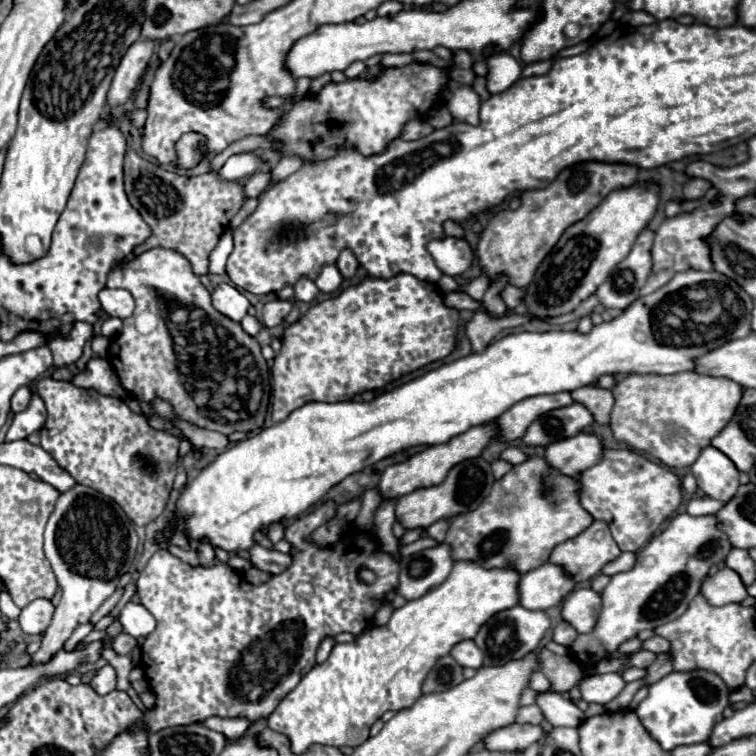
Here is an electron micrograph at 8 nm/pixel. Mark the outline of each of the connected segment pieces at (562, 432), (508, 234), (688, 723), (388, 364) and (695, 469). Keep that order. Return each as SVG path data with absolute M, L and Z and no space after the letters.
M573 402L565 408L551 410L543 416L539 416L525 432L523 444L527 446L549 446L553 442L577 436L587 426L593 424L591 412L579 404Z
M577 164L565 168L547 188L529 190L521 196L521 206L517 210L497 212L487 228L481 232L477 244L479 268L489 278L505 276L509 284L517 288L525 288L543 262L543 258L551 252L551 248L559 242L561 234L575 222L583 220L591 210L595 210L601 200L619 188L629 188L637 182L637 168L627 164Z
M709 670L669 672L659 682L649 686L647 698L635 708L645 730L661 744L663 750L671 750L681 744L707 742L711 728L723 720L723 710L729 706L729 686Z
M399 274L389 280L367 278L355 288L343 290L337 298L313 306L299 322L285 328L283 348L275 356L273 374L273 422L285 420L305 402L351 400L365 390L379 390L387 378L399 378L415 372L429 362L443 360L455 346L459 312L443 304L437 284L423 282L411 274Z
M703 448L695 464L691 466L691 472L697 480L697 486L709 498L727 502L731 496L735 496L739 488L739 470L717 448Z

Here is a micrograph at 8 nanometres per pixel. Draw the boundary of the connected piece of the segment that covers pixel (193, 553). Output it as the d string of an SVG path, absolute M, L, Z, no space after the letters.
M170 544L167 547L167 550L171 552L174 556L177 556L184 562L190 564L191 566L195 567L199 565L199 558L198 558L198 553L196 550L184 550L176 545Z

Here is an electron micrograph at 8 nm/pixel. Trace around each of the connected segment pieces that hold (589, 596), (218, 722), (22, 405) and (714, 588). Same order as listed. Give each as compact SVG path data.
M579 586L563 600L561 616L579 634L585 634L591 632L591 628L595 626L599 608L601 608L601 596L589 586Z
M211 716L211 718L203 720L201 724L209 730L223 734L227 740L239 740L247 734L247 730L251 728L253 722L247 720L247 718L217 718L217 716Z
M27 386L19 388L19 392L15 392L15 396L11 398L11 410L17 414L17 412L23 412L31 402L31 390Z
M721 568L717 574L707 576L701 582L701 594L711 606L723 606L747 598L747 588L739 580L737 572L731 572L729 568Z

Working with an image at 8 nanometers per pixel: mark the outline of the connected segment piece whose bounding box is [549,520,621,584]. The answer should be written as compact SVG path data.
M593 522L579 536L555 546L549 556L549 562L563 568L567 576L573 578L575 584L589 582L595 578L601 568L615 560L621 554L607 524Z

